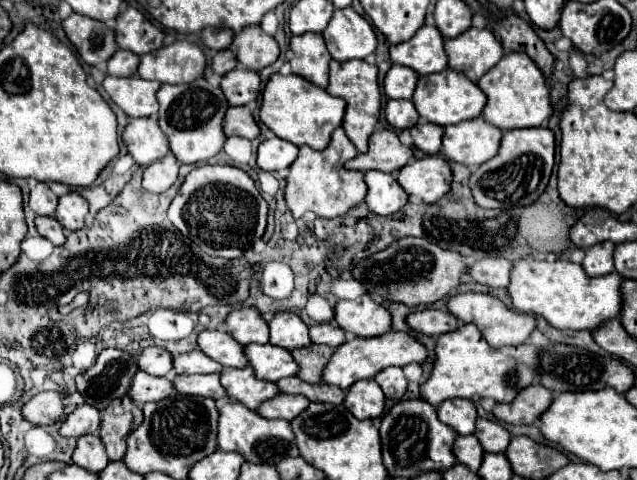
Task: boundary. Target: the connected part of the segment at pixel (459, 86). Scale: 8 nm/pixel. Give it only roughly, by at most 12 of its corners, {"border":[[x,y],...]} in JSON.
{"border":[[455,69],[419,77],[413,103],[445,127],[479,117],[487,97]]}

